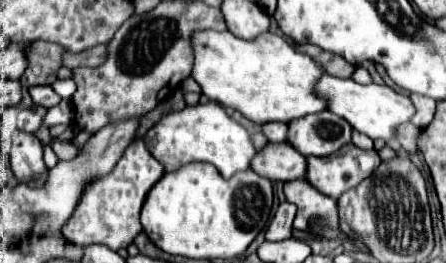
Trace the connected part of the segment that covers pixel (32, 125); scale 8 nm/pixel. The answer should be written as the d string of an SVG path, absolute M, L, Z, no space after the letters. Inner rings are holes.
M34 103L28 109L20 109L20 113L18 113L18 129L26 131L26 133L38 131L38 127L44 121L46 111L48 111L46 107L40 107L40 105L34 105Z

